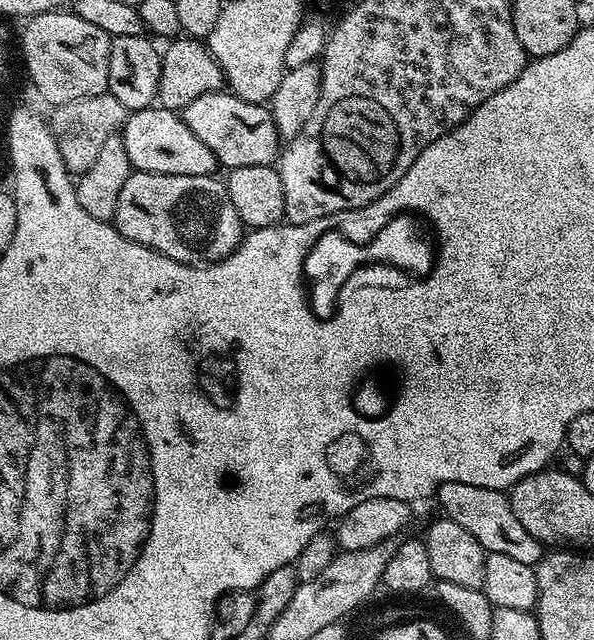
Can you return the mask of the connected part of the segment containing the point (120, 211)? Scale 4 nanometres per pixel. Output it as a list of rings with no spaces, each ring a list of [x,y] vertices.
[[[130,172],[127,183],[123,183],[123,191],[119,191],[113,221],[118,231],[127,239],[145,245],[156,253],[167,255],[184,265],[210,265],[212,261],[222,261],[224,257],[237,250],[243,236],[239,211],[235,211],[235,203],[231,203],[231,195],[225,189],[224,180],[216,176]]]

